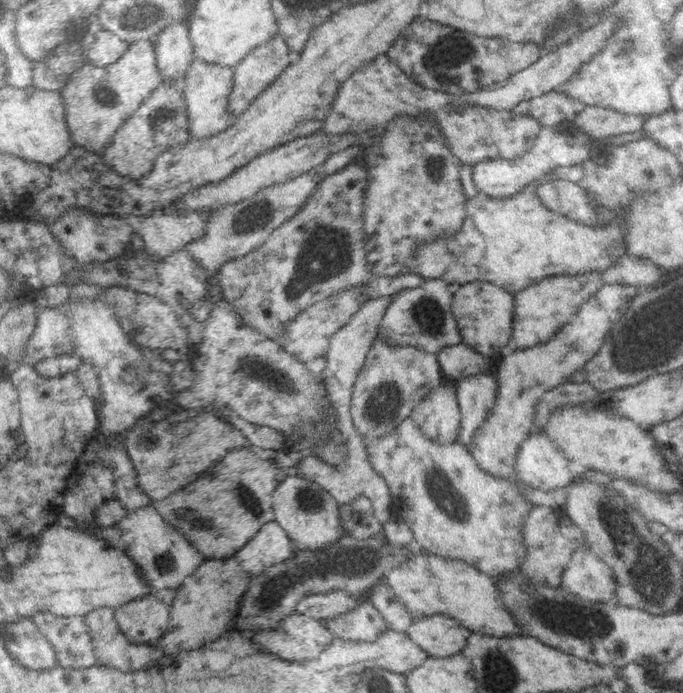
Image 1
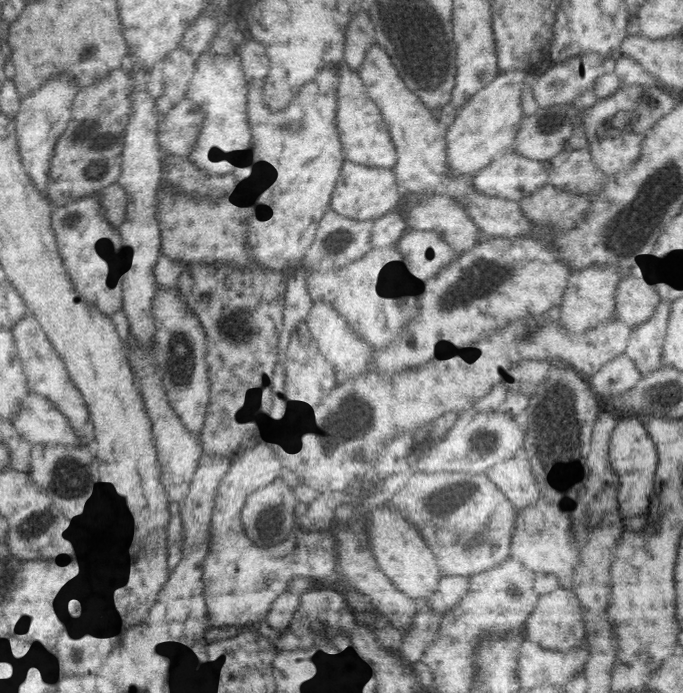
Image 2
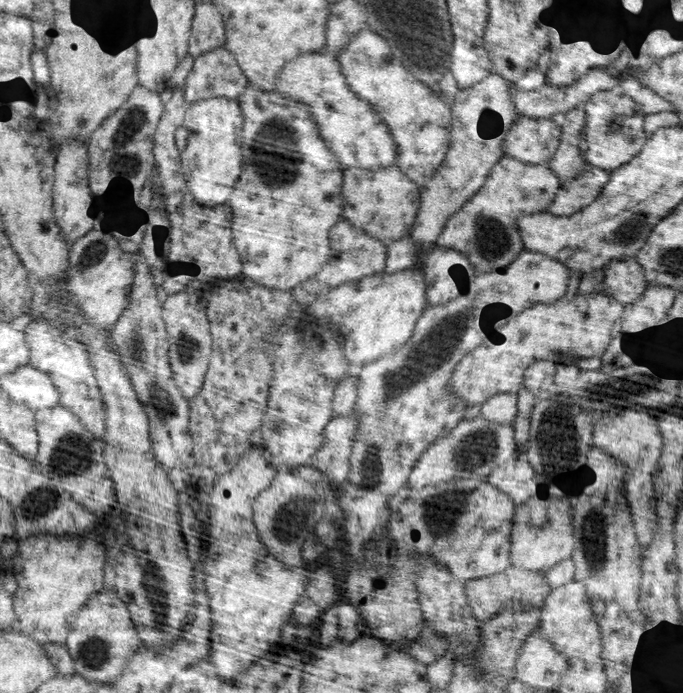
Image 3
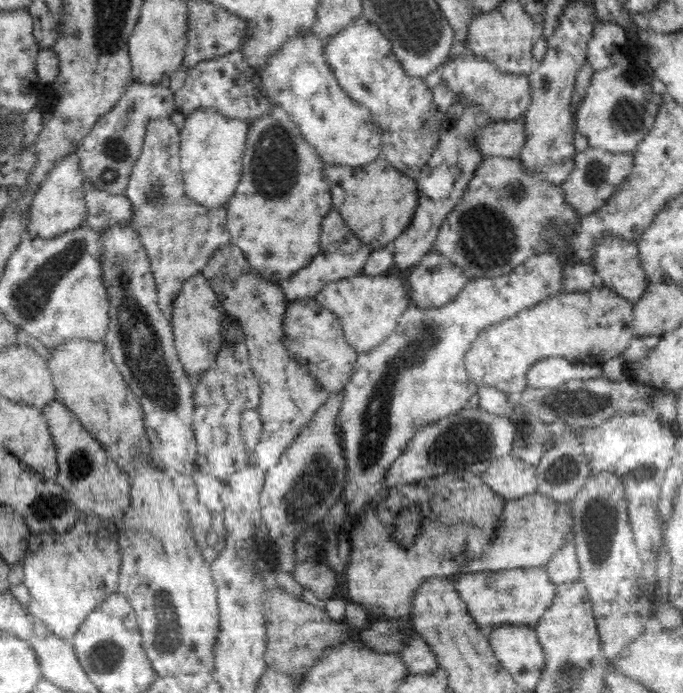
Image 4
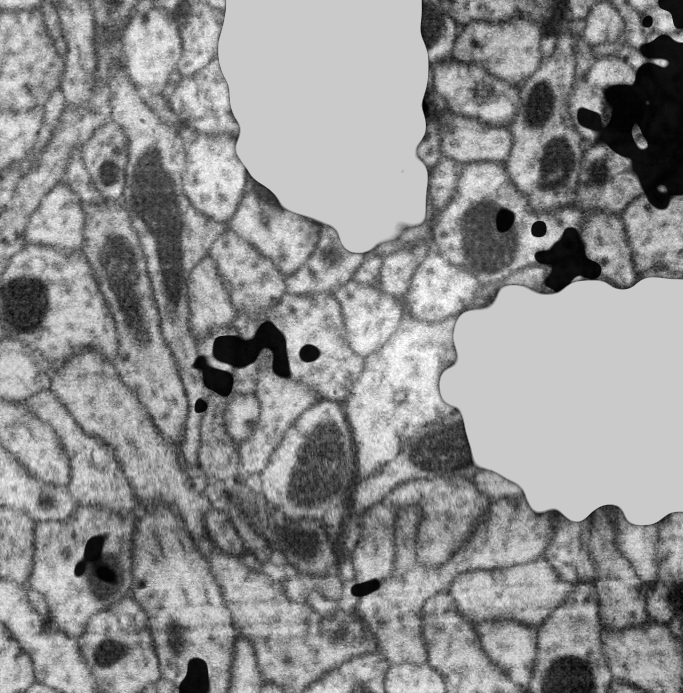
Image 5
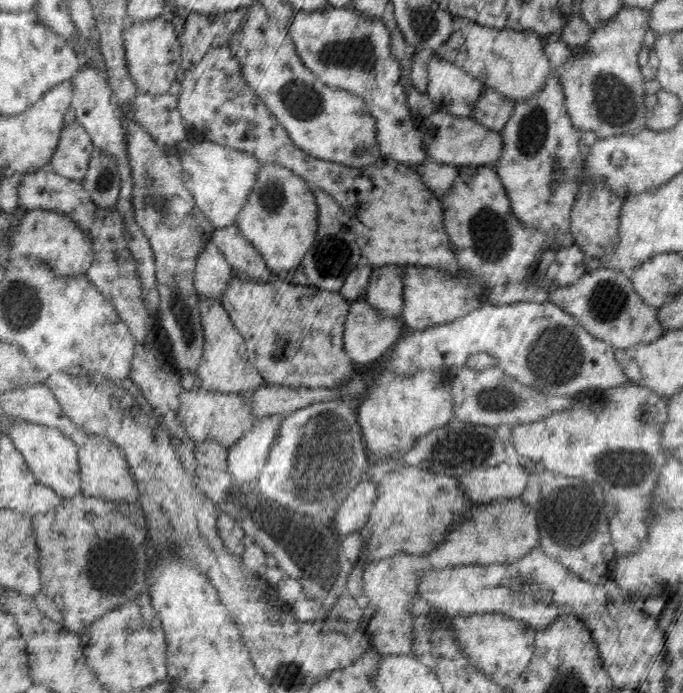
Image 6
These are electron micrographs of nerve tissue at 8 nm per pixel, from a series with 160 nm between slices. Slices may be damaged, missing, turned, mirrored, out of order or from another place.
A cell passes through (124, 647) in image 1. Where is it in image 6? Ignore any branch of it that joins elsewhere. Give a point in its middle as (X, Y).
(501, 647)

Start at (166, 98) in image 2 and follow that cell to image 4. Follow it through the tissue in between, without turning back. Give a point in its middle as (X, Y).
(181, 237)

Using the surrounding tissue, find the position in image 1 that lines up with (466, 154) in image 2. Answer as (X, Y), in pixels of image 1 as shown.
(551, 416)

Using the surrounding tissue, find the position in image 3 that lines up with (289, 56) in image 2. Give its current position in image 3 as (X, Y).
(271, 71)

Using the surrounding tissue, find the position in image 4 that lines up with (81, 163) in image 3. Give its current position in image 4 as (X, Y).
(70, 151)

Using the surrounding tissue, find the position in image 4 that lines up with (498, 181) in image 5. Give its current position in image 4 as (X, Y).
(498, 181)

